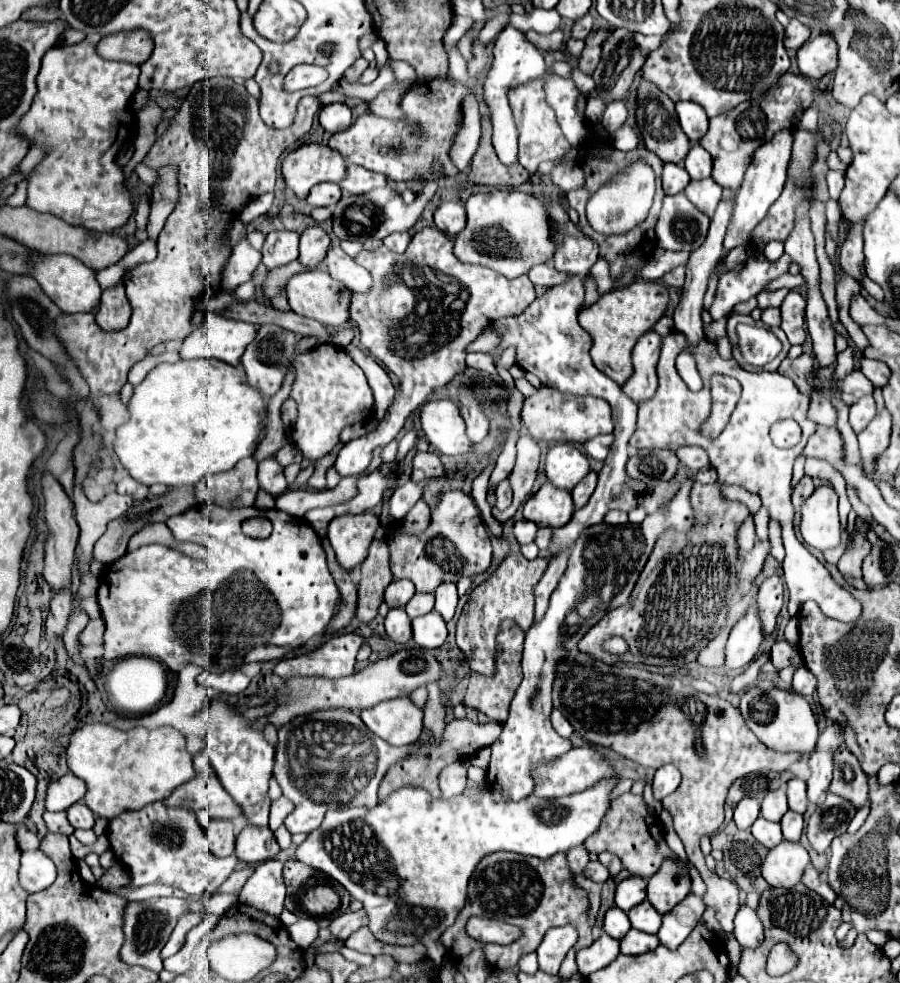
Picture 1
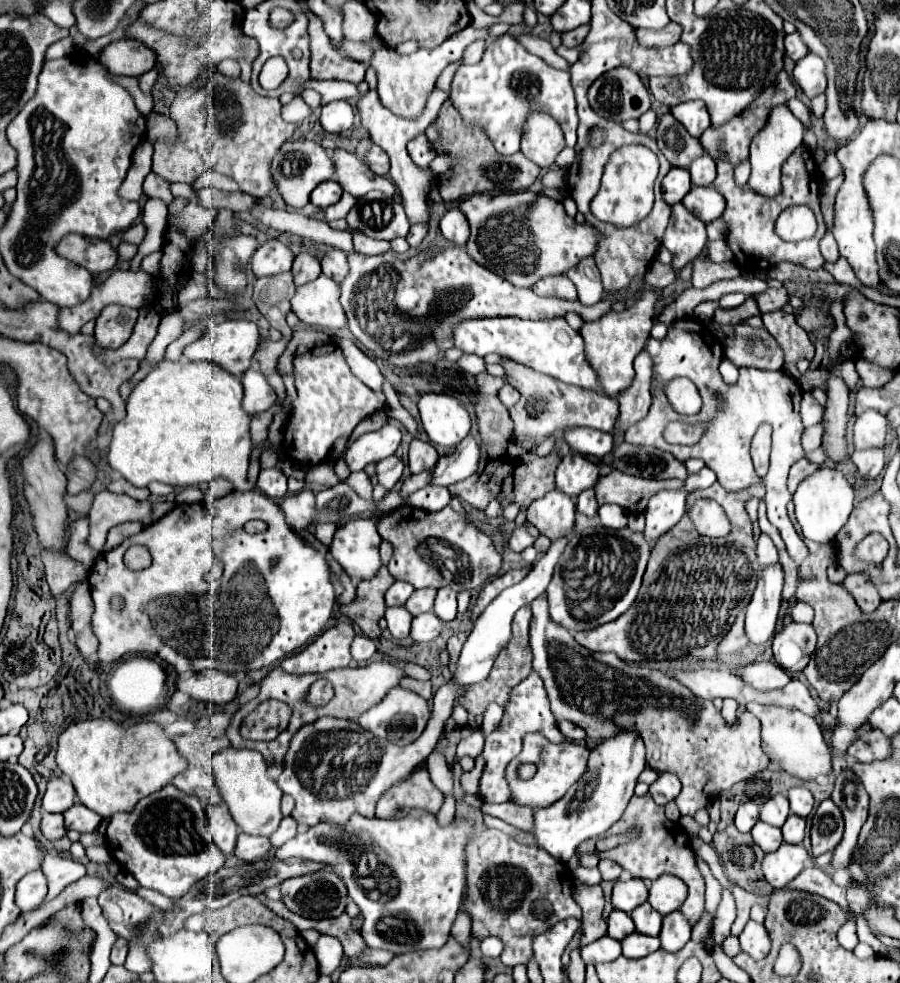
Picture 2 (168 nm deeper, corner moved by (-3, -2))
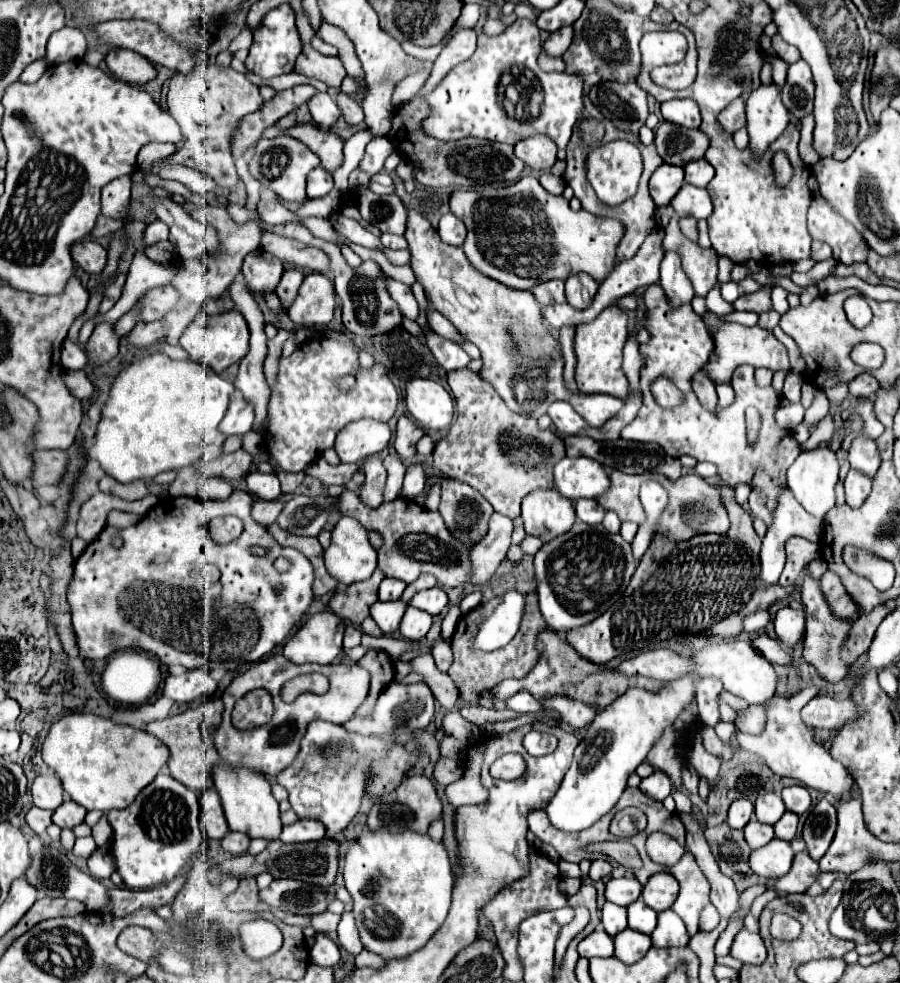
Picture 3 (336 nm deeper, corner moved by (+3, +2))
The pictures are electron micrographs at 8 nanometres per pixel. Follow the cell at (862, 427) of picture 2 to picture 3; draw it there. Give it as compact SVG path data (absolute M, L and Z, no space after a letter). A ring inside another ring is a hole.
M858 435L848 449L848 461L850 461L850 467L874 477L874 473L880 467L880 453L878 453L876 441L870 439L868 435Z

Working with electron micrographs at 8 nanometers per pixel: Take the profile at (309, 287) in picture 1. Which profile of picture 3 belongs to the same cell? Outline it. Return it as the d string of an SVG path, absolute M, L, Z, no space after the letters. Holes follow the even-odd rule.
M308 273L304 283L288 307L288 317L296 325L328 325L334 319L334 287L332 279L322 273Z

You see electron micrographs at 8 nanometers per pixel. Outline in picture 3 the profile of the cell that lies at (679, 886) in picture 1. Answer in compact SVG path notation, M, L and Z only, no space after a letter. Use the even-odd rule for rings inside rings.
M668 873L652 875L642 889L644 903L652 907L656 913L670 909L676 897L678 897L678 881Z

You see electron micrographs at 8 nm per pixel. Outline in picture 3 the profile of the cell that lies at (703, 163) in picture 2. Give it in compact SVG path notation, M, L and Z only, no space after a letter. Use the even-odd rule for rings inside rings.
M706 159L688 161L684 165L684 171L686 171L686 183L696 187L706 187L714 177L714 167Z

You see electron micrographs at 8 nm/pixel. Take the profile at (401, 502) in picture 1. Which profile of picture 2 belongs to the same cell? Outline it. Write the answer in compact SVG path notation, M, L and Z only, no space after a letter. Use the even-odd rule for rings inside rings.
M466 437L452 455L439 457L432 483L448 487L456 481L462 481L476 473L478 461L480 461L480 447L476 439Z

